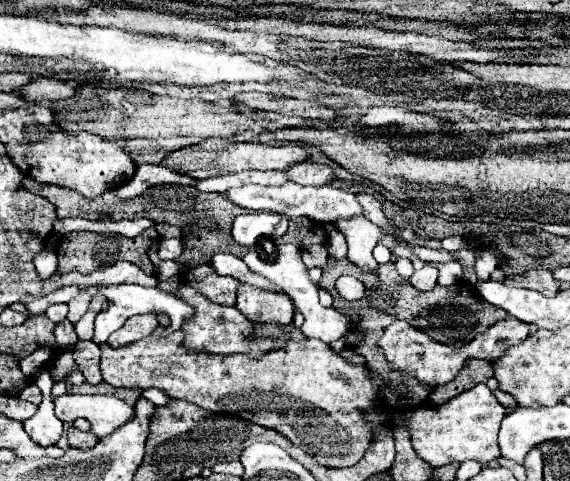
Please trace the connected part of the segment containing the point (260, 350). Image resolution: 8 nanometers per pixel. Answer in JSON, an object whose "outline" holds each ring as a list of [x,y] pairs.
{"outline":[[[183,284],[179,290],[175,290],[175,296],[179,296],[181,300],[187,300],[187,304],[191,304],[195,308],[195,316],[191,316],[191,320],[187,320],[187,324],[181,326],[185,340],[183,346],[187,350],[197,350],[197,352],[207,352],[207,354],[215,354],[215,356],[235,356],[235,354],[245,354],[251,358],[259,358],[265,356],[271,350],[279,350],[285,346],[285,342],[281,342],[279,338],[271,338],[271,336],[255,336],[255,326],[237,310],[237,308],[227,308],[227,306],[219,306],[207,298],[203,298],[203,294],[195,292],[195,288],[191,288],[189,284]]]}

